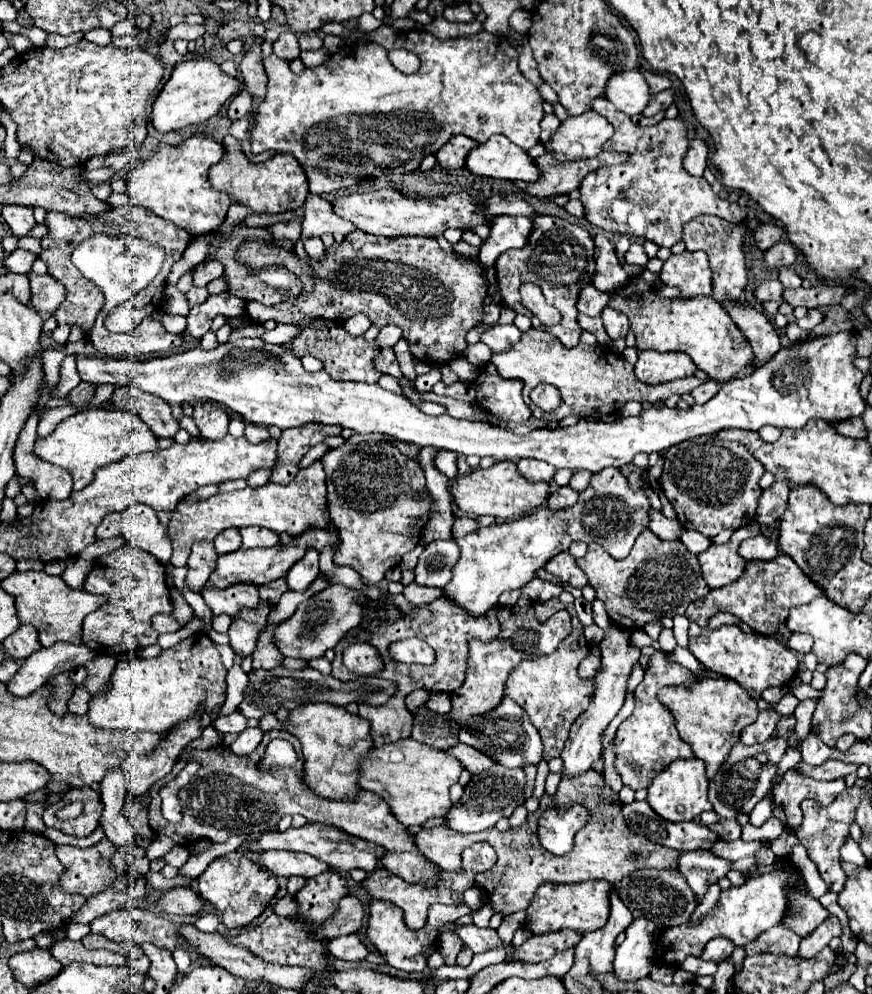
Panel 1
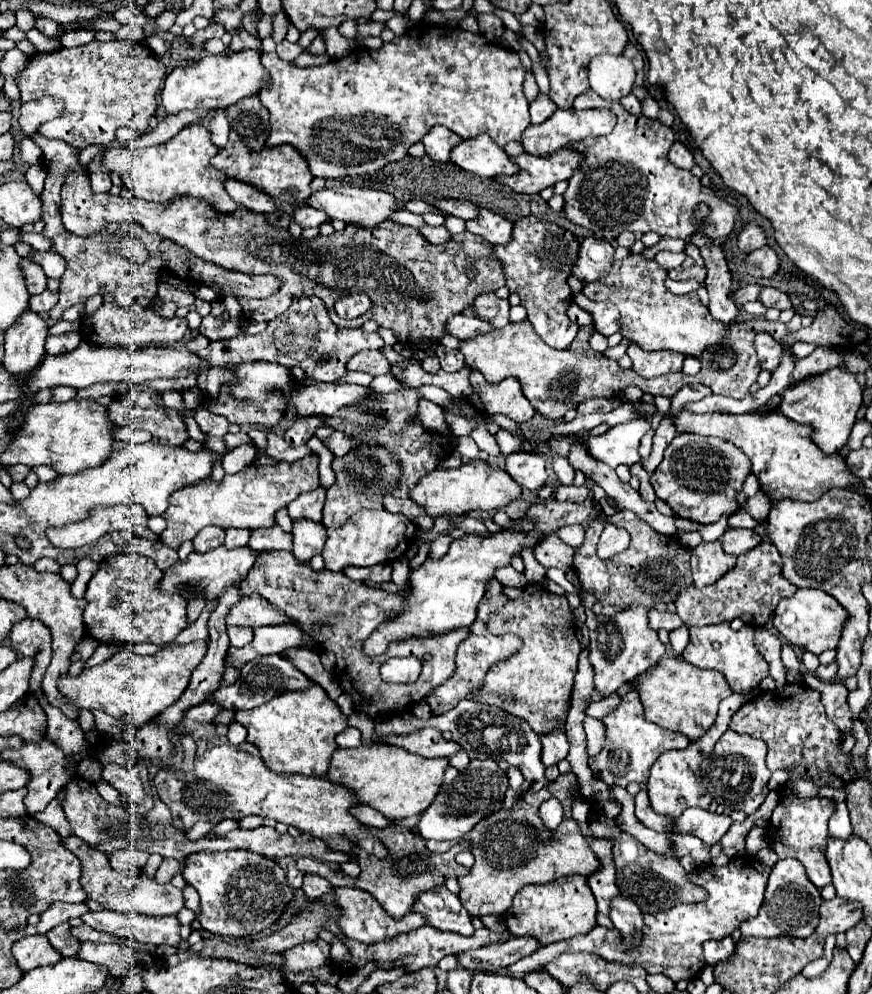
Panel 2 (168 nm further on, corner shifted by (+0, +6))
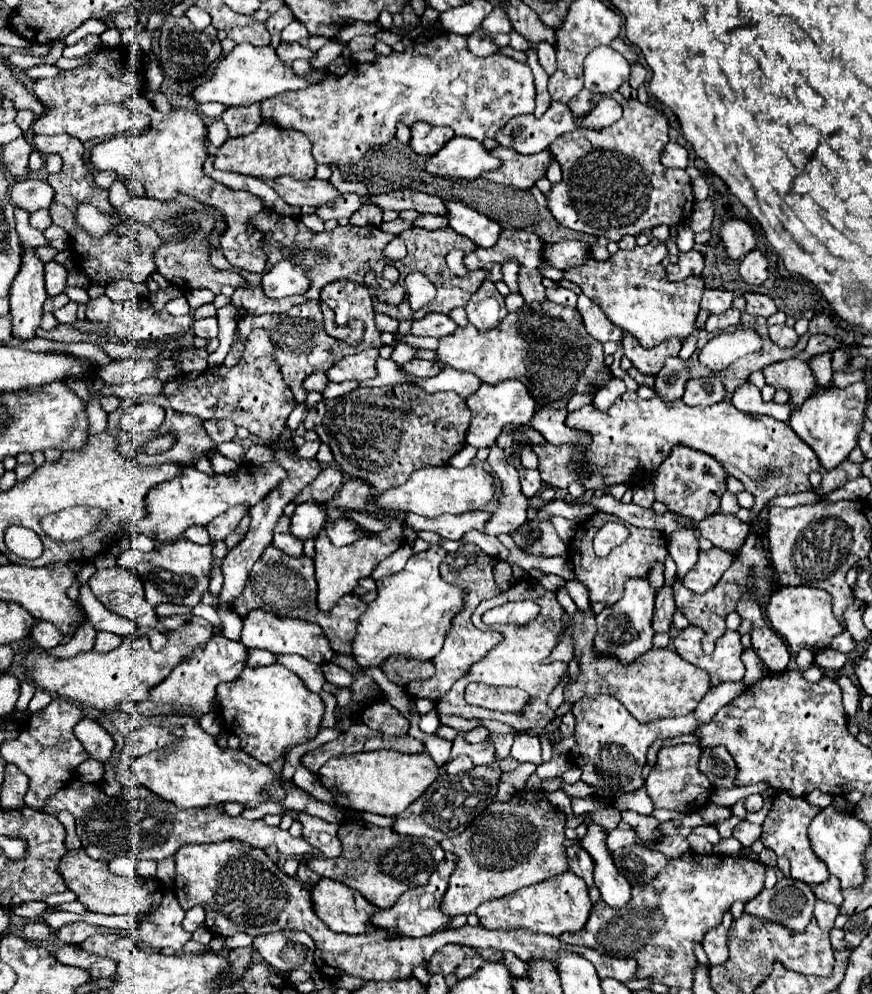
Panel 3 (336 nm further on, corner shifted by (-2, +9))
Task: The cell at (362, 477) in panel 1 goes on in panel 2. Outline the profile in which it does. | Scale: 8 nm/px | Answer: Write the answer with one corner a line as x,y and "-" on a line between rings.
362,446
342,458
334,458
332,470
336,482
328,490
322,510
322,526
328,534
322,550
324,568
338,572
348,566
376,566
406,554
416,530
408,530
410,522
404,514
390,514
382,506
384,494
390,492
400,478
398,460
378,446

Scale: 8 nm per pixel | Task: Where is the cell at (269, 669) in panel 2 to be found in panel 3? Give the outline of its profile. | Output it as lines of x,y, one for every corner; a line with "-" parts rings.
252,649
248,651
248,667
260,667
260,665
272,665
276,663
276,655
272,651
264,649

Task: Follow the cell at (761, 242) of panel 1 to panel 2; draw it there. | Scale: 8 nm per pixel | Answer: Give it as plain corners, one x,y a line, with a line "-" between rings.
748,222
740,232
738,232
738,250
742,252
754,252
762,246
766,246
766,236
762,232
760,226
756,226
754,222

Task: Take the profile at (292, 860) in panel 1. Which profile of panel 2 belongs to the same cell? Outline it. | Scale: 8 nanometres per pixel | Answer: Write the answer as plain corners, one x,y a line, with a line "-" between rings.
386,826
382,830
378,828
370,828
370,832
384,844
388,846
388,856
382,860
382,858
376,858
372,854
366,854
362,848
354,846
352,848
352,858
358,862
360,866
360,876
358,878
350,878
346,876
344,872
340,870
332,870
326,862
320,862
320,860
314,860
314,858
300,858
298,860
298,868
304,872
304,874
318,874
322,878
326,878
332,886
350,886
350,888
362,888
364,892
372,894
378,904
394,918
402,918
410,906
414,904
414,898
418,898
420,892
426,892
426,890
432,890
434,886
440,886
444,884
446,876
464,876
470,869
462,868
454,862
454,856
458,852
470,851
470,843
461,841
458,846
454,846
450,852
446,854
434,854
430,852
426,846
424,846
424,840
418,838
418,834
414,834
412,830
408,828
402,828
402,826

